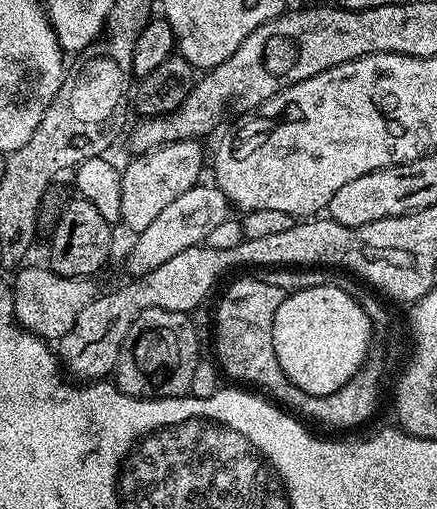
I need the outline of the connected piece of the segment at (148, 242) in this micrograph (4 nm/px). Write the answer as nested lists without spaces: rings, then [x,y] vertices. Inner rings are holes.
[[[198,183],[191,187],[191,191],[183,191],[179,199],[173,200],[162,213],[155,215],[151,223],[141,233],[136,234],[133,250],[129,253],[129,269],[133,275],[149,273],[159,263],[167,263],[179,255],[179,251],[187,251],[187,247],[195,247],[202,244],[211,230],[219,227],[219,223],[230,220],[231,206],[229,200],[218,189],[216,184]]]

